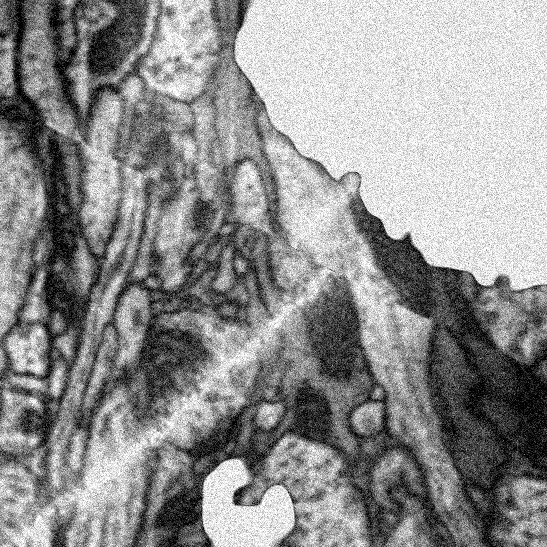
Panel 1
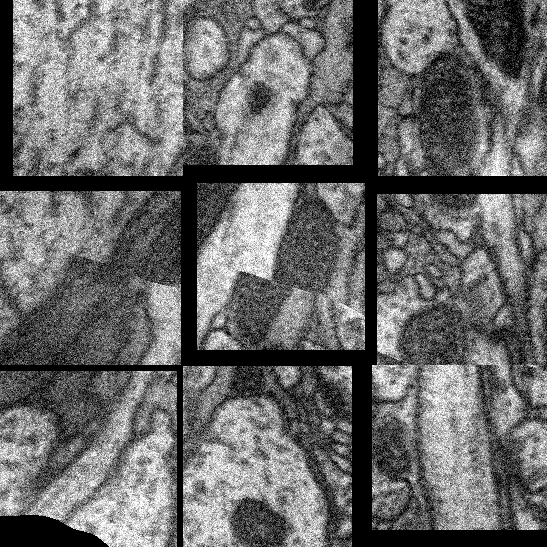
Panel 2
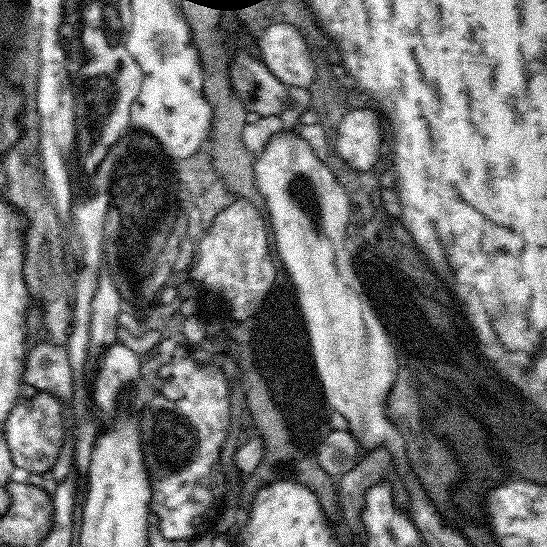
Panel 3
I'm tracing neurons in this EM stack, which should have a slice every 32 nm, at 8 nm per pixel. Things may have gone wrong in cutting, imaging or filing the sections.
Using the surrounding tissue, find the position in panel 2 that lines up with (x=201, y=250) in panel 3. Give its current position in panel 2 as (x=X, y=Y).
(x=387, y=167)

